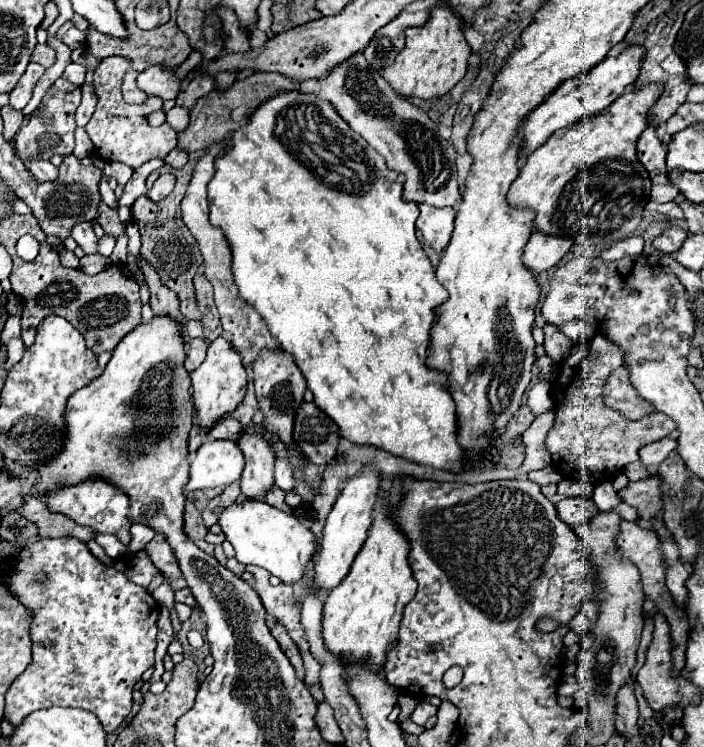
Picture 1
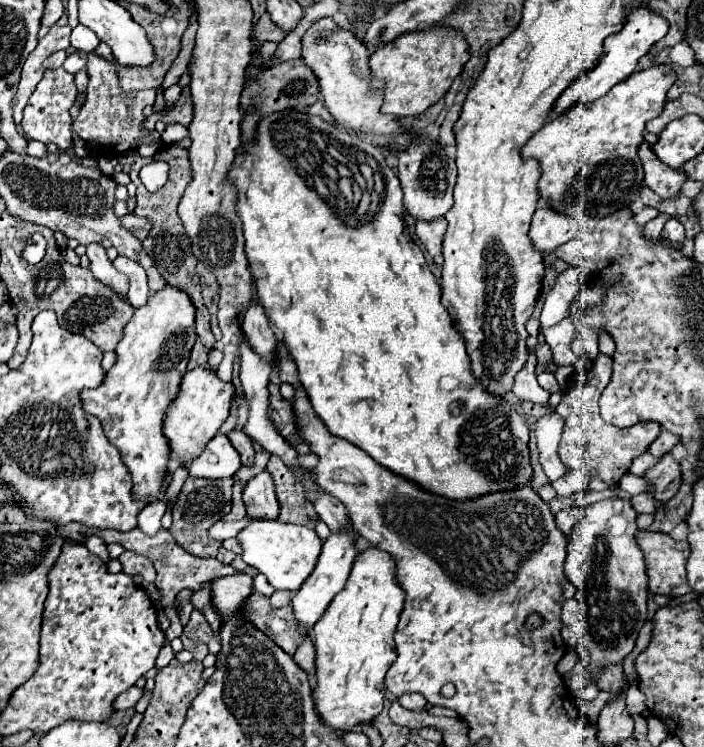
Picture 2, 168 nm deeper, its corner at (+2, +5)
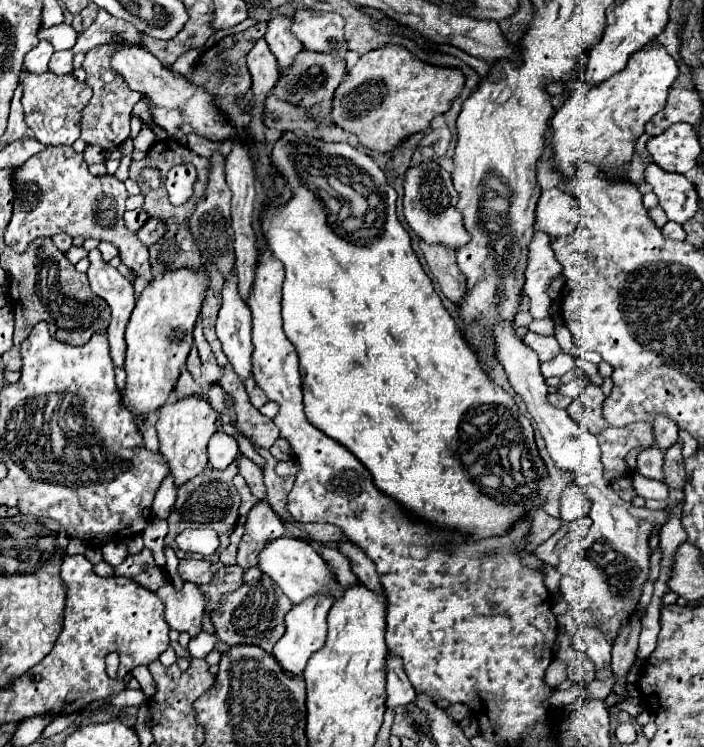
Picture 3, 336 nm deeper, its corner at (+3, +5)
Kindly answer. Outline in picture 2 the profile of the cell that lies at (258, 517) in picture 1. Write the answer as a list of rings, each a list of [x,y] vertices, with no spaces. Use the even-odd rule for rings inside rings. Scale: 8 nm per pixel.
[[[249,520],[247,526],[237,534],[237,540],[243,548],[243,562],[263,572],[269,584],[275,590],[291,590],[295,592],[303,580],[313,572],[323,542],[309,526],[281,522],[281,520]]]

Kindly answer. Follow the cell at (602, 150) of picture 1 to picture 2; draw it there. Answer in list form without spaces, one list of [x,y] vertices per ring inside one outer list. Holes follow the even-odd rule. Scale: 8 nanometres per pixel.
[[[649,66],[643,72],[633,72],[627,80],[619,82],[607,96],[591,104],[575,104],[565,114],[549,120],[523,146],[523,152],[521,152],[523,160],[535,158],[541,164],[539,194],[553,208],[551,210],[549,206],[541,204],[537,212],[533,214],[529,238],[537,252],[541,254],[555,252],[561,244],[573,240],[579,232],[579,224],[569,216],[577,212],[583,212],[585,216],[609,216],[621,208],[631,206],[631,198],[637,196],[643,186],[643,166],[637,156],[637,150],[639,150],[639,144],[643,142],[645,124],[663,110],[667,92],[675,84],[675,80],[677,80],[675,72],[669,66]]]

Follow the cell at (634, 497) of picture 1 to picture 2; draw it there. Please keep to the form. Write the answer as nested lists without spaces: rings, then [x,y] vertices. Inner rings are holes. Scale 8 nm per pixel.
[[[665,454],[659,458],[659,462],[645,472],[645,482],[649,484],[649,492],[655,500],[655,504],[665,504],[669,502],[679,486],[681,486],[681,472],[677,460],[673,460],[671,454]]]

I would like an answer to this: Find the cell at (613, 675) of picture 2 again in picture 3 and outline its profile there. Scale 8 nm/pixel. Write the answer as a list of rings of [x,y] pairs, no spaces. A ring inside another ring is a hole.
[[[584,626],[582,640],[586,642],[586,648],[588,648],[586,656],[596,664],[596,670],[610,664],[610,648],[612,648],[612,644],[608,644],[608,638],[604,636],[604,632],[600,632],[600,628]]]

